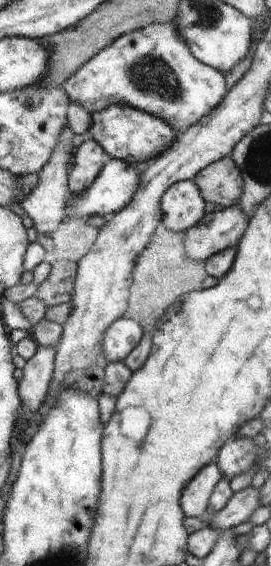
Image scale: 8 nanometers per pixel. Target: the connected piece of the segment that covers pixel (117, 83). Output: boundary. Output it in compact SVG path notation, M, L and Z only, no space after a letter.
M154 23L119 36L110 47L83 64L83 67L61 86L67 92L70 102L78 102L90 114L106 110L115 103L124 103L163 119L167 125L175 128L176 135L205 119L229 95L224 74L202 64L191 52L182 34L179 34L179 28L171 23Z

